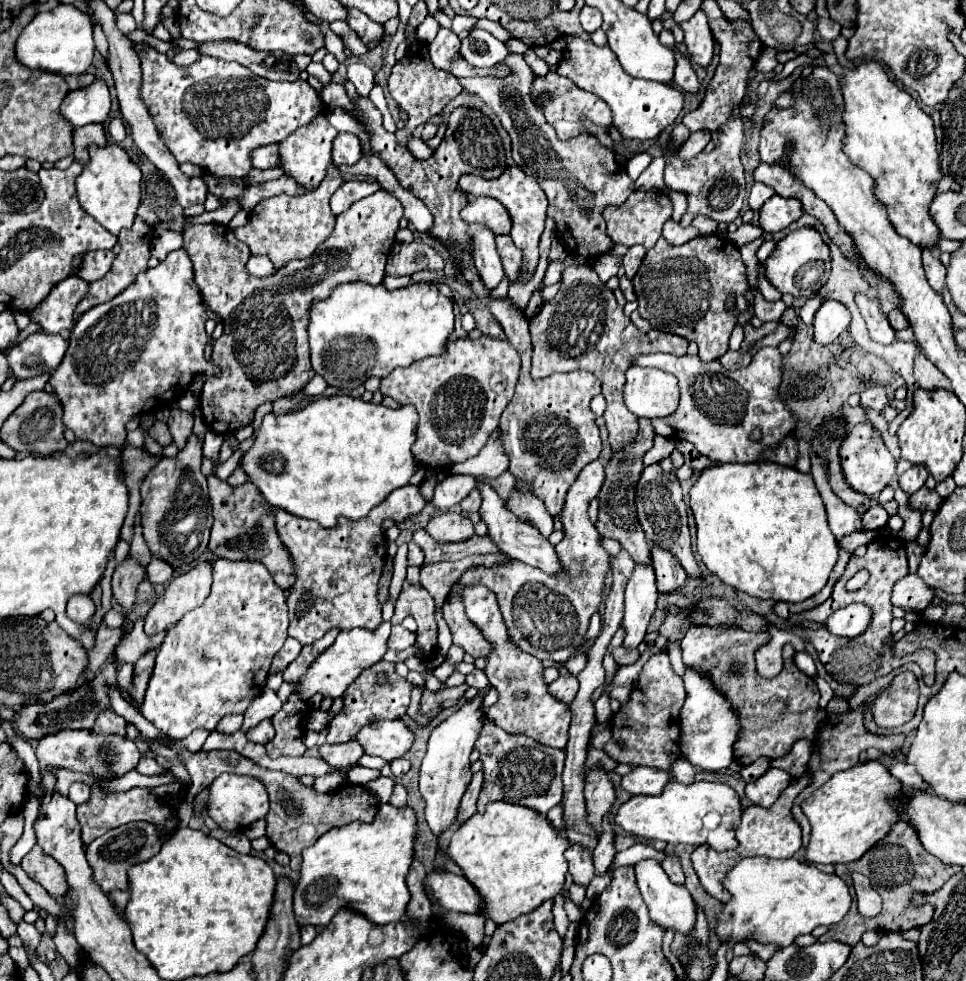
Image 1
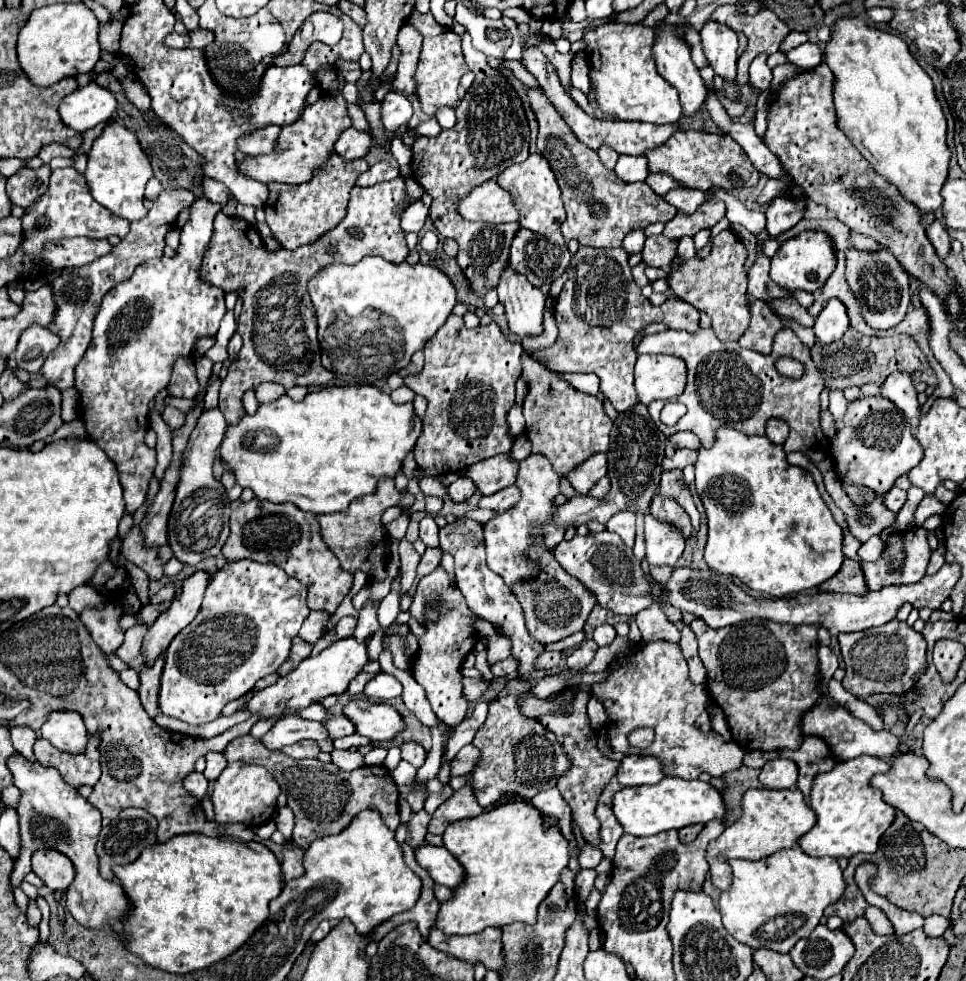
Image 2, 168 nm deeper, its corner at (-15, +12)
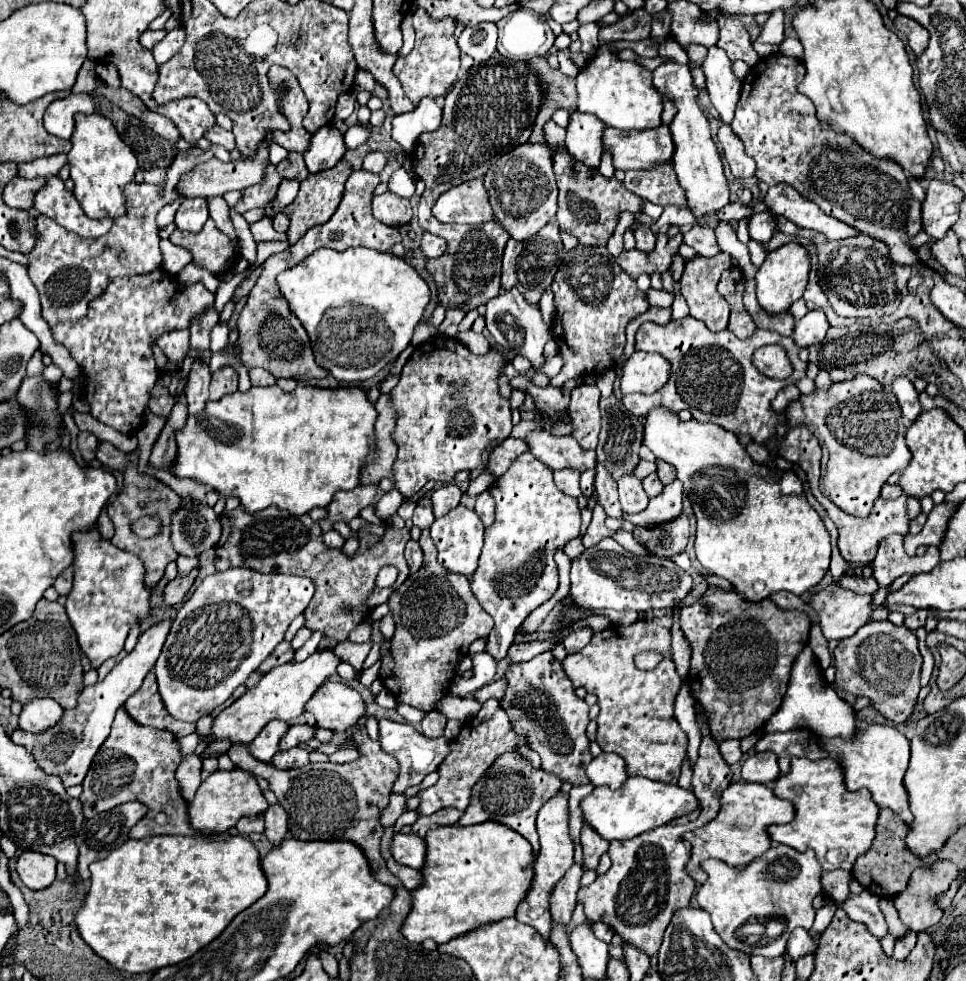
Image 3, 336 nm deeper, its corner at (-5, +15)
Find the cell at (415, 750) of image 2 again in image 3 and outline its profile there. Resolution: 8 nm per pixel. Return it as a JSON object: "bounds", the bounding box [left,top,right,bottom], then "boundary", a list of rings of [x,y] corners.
{"bounds":[379,719,449,793],"boundary":[[[381,719],[379,733],[381,733],[383,751],[393,755],[399,761],[399,779],[393,785],[395,793],[405,793],[407,787],[419,785],[425,779],[425,775],[435,771],[443,763],[443,759],[449,755],[449,741],[445,737],[427,739],[407,723],[395,723],[389,719]]]}

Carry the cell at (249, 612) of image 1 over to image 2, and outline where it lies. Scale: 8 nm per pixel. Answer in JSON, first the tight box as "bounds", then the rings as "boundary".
{"bounds":[159,560,307,726],"boundary":[[[253,560],[225,564],[213,576],[195,620],[183,628],[167,648],[159,694],[161,714],[179,718],[193,726],[219,718],[225,704],[247,694],[257,680],[273,674],[285,662],[291,640],[297,636],[307,614],[307,588],[275,564],[259,564]]]}

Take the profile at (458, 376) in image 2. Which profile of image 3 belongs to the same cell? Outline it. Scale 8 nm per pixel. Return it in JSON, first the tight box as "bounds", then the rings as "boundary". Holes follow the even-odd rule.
{"bounds":[393,335,511,497],"boundary":[[[437,335],[427,343],[419,345],[411,359],[405,363],[399,383],[393,387],[393,407],[397,411],[397,429],[395,441],[399,445],[399,453],[393,465],[395,473],[395,489],[405,497],[411,497],[421,491],[421,487],[429,481],[451,483],[457,471],[473,471],[481,465],[481,457],[491,443],[501,443],[511,435],[511,409],[509,401],[499,395],[499,375],[511,361],[501,355],[495,347],[491,347],[485,355],[475,355],[467,345],[457,339],[449,339]],[[455,383],[463,383],[463,389],[457,395],[451,395],[449,389]]]}

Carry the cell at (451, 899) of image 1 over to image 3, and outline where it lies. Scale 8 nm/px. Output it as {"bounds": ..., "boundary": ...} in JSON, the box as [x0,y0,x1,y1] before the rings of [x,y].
{"bounds":[391,833,427,869],"boundary":[[[397,833],[393,835],[391,841],[391,853],[397,863],[413,867],[413,869],[423,869],[427,861],[427,845],[421,837],[417,835],[403,835]]]}

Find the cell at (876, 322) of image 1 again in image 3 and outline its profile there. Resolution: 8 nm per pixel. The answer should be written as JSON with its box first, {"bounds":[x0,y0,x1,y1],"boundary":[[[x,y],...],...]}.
{"bounds":[777,217,911,317],"boundary":[[[777,217],[777,231],[809,237],[817,243],[819,281],[837,315],[841,317],[887,317],[899,307],[901,293],[907,287],[911,271],[905,267],[893,265],[889,251],[885,249],[885,245],[881,245],[881,241],[873,241],[865,235],[857,235],[857,237],[849,237],[841,241],[829,241],[825,235],[799,229],[797,225],[785,221],[783,217]]]}

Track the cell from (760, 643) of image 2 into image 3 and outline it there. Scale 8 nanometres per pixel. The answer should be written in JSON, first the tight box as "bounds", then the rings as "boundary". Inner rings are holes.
{"bounds":[679,587,811,741],"boundary":[[[709,587],[709,591],[703,595],[701,601],[681,607],[679,625],[693,651],[687,679],[695,701],[701,703],[709,715],[713,737],[717,741],[723,741],[723,739],[743,739],[757,733],[769,721],[769,717],[777,713],[777,709],[783,703],[793,661],[803,651],[809,639],[811,627],[809,615],[805,611],[783,611],[771,599],[749,603],[735,593]],[[703,605],[709,605],[711,611],[705,613]]]}

